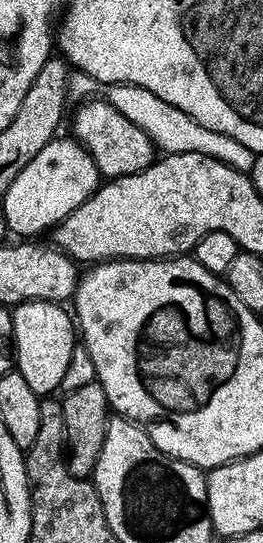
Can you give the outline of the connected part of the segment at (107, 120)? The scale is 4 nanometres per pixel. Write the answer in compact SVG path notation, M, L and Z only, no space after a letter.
M90 97L78 107L81 108L73 115L72 138L88 151L89 156L95 161L97 170L106 180L139 173L155 161L153 138L139 125L135 125L135 121L123 117L123 113L119 113L119 109L115 109L104 98Z

